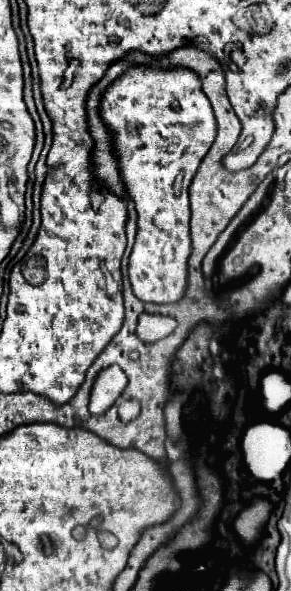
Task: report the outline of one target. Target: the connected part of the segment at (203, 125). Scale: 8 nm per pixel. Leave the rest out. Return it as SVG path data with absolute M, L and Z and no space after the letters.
M186 68L158 69L156 72L170 72L170 82L176 88L192 88L186 90L186 94L190 92L192 100L178 100L182 106L192 108L194 112L194 126L178 126L178 128L156 128L156 130L146 130L142 134L128 134L128 124L124 124L124 84L128 84L128 80L124 80L124 76L120 76L112 86L108 86L108 90L102 96L102 104L100 104L100 114L106 120L108 128L112 128L114 132L114 150L118 156L118 164L120 164L120 172L126 184L128 194L132 196L134 204L136 204L137 232L130 254L130 262L128 262L128 276L130 276L130 284L132 284L132 292L138 300L142 302L154 302L154 304L172 304L178 302L184 292L186 292L186 282L188 282L188 258L192 252L192 242L190 242L190 202L188 202L188 188L190 182L202 162L202 158L206 156L208 148L214 142L214 112L210 106L210 100L202 91L200 79L192 70Z

